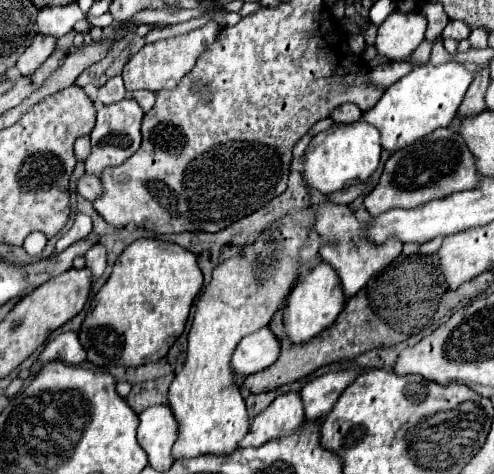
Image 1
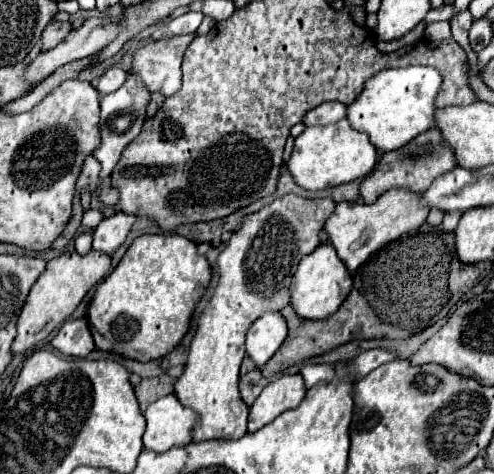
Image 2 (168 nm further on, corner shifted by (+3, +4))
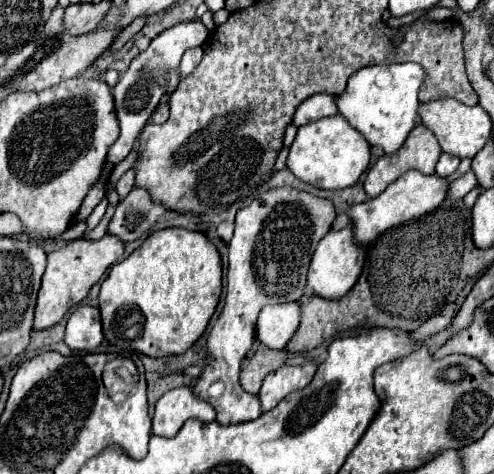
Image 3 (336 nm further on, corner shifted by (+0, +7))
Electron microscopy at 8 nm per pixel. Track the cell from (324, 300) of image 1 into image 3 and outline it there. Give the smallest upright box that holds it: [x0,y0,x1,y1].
[306,227,364,299]

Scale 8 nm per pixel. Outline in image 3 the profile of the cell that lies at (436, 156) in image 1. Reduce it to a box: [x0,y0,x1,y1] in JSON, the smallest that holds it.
[364,125,442,199]

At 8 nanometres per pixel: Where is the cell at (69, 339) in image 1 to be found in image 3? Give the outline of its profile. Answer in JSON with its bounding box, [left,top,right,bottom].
[64,305,102,351]

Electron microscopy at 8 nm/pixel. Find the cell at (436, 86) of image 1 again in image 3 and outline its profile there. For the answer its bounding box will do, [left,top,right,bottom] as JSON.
[336,63,424,153]

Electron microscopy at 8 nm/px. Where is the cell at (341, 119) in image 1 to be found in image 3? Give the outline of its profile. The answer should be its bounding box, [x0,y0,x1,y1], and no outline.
[294,93,338,127]

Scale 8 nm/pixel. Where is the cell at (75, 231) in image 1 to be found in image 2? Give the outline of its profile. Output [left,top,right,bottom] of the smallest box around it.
[83,210,103,230]

